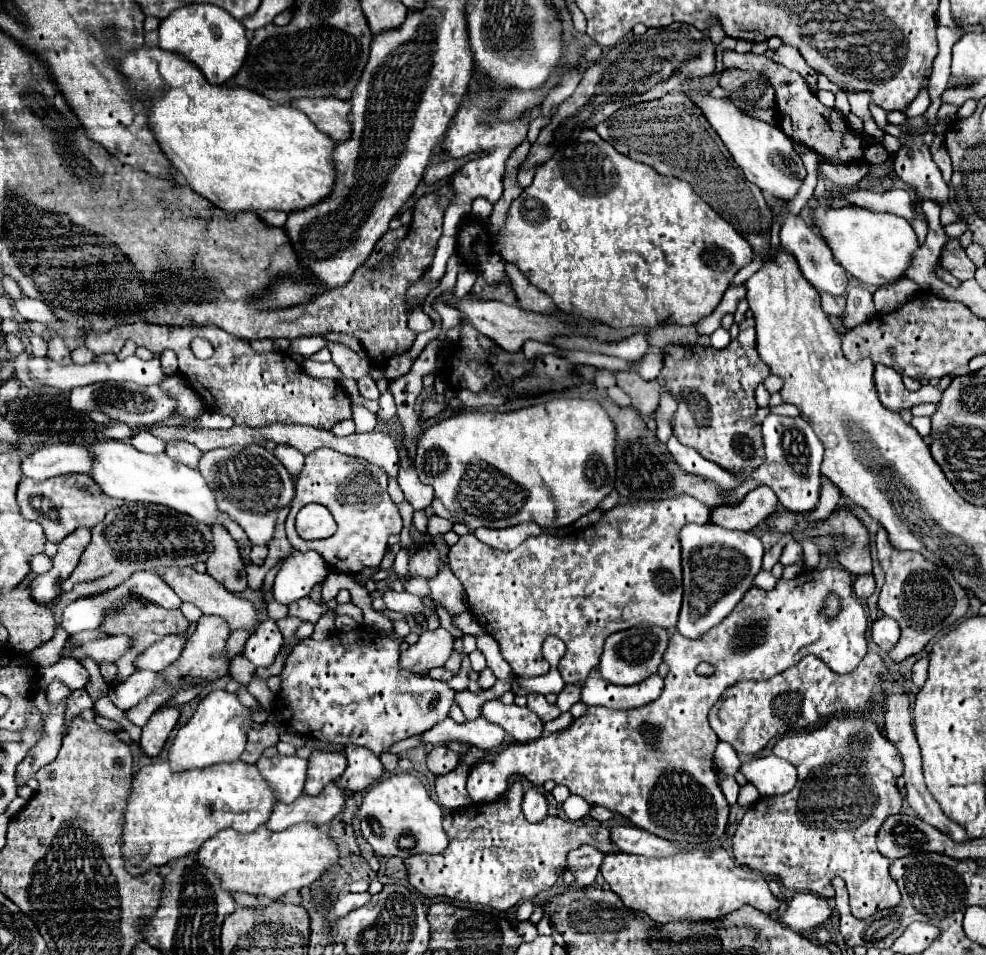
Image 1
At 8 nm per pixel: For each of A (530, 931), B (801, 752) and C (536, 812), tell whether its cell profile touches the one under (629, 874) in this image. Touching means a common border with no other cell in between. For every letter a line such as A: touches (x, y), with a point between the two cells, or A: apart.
A: apart
B: touches (744, 865)
C: apart

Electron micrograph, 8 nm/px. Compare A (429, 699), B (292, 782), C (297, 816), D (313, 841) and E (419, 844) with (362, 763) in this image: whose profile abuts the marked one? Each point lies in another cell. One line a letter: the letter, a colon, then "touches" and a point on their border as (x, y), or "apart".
A: touches (364, 747)
B: apart
C: touches (343, 787)
D: apart
E: touches (377, 781)

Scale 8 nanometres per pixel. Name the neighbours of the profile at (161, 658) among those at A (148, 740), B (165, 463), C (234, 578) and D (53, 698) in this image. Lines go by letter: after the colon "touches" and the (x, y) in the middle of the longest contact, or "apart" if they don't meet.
A: apart
B: apart
C: apart
D: apart

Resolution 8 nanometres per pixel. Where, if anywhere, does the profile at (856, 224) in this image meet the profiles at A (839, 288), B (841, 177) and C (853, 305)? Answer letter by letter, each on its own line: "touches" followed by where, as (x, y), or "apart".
A: touches (832, 252)
B: apart
C: touches (866, 287)

